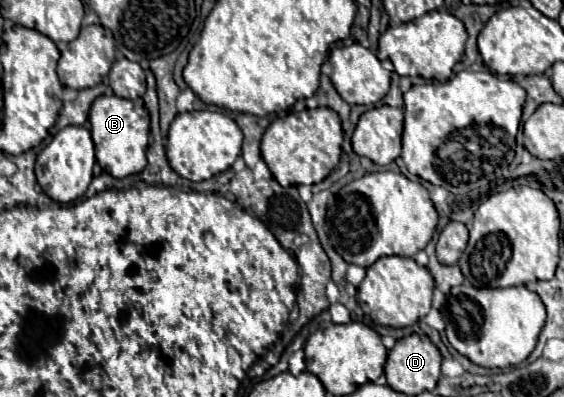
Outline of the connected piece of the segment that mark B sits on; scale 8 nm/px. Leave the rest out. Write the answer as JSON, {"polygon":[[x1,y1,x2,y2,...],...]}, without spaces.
{"polygon":[[117,95,97,97,89,111,89,123,95,143,95,157,105,173,123,179,145,169,147,165,145,151,149,145,149,117,139,115,131,99,121,99]]}

